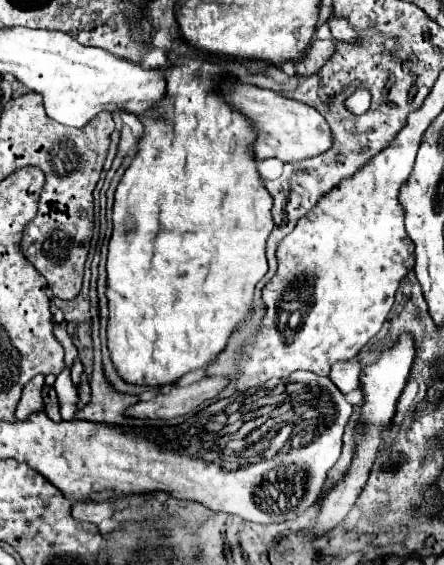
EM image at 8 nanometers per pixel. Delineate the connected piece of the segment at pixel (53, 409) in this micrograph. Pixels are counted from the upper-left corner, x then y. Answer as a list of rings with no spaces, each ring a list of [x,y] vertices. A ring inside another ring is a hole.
[[[44,386],[42,396],[45,405],[45,411],[49,418],[55,422],[62,420],[60,414],[59,401],[53,386]]]

